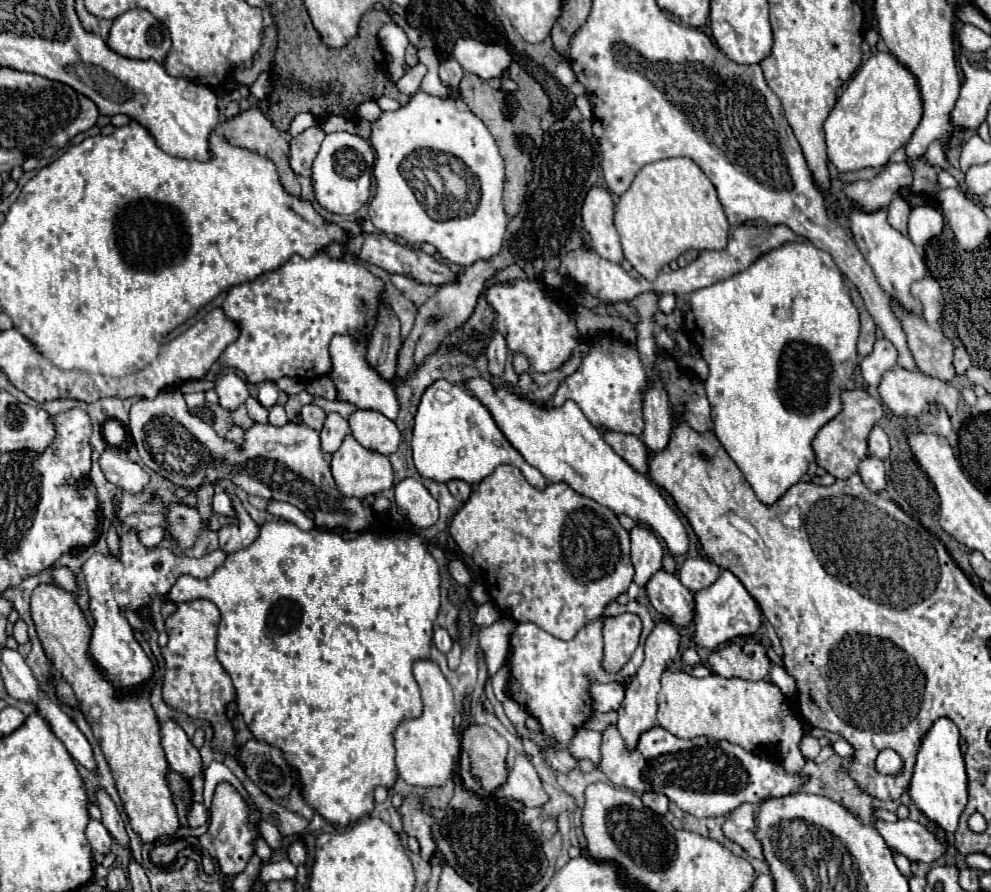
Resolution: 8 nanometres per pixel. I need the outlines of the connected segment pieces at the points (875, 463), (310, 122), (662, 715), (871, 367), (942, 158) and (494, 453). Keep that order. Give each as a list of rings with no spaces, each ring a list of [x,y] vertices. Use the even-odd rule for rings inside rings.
[[[871,456],[865,458],[859,464],[859,476],[863,478],[865,486],[871,492],[879,494],[879,492],[885,490],[885,484],[887,484],[887,480],[885,480],[885,468],[883,468],[883,462],[879,458],[871,458]]]
[[[297,118],[297,120],[293,120],[289,134],[291,136],[297,136],[301,134],[305,128],[309,128],[309,126],[315,126],[315,124],[317,124],[317,120],[315,120],[315,118]]]
[[[667,668],[661,676],[661,684],[663,690],[657,696],[657,722],[671,734],[679,738],[711,736],[715,740],[739,744],[745,750],[753,750],[757,744],[777,744],[783,758],[783,768],[789,774],[803,770],[805,760],[799,750],[799,740],[803,736],[801,720],[791,714],[785,696],[771,682],[723,678],[717,674],[695,678],[683,670],[679,672]]]
[[[877,340],[873,352],[869,356],[865,356],[859,366],[861,366],[863,380],[867,384],[871,384],[871,386],[877,386],[879,380],[881,380],[881,376],[887,370],[891,370],[891,368],[897,366],[897,350],[895,350],[895,346],[891,342]]]
[[[933,142],[933,144],[929,146],[929,150],[927,150],[927,154],[925,154],[923,158],[929,160],[931,164],[935,164],[935,166],[941,166],[941,168],[947,170],[949,174],[953,174],[953,176],[961,182],[961,186],[967,190],[965,180],[963,180],[963,172],[961,172],[961,170],[955,170],[955,168],[949,166],[949,162],[947,162],[947,152],[943,150],[943,144],[941,144],[941,142]]]
[[[437,380],[425,390],[415,416],[411,446],[417,472],[435,482],[445,484],[449,480],[465,480],[467,484],[479,484],[497,466],[509,464],[519,468],[533,488],[545,490],[547,486],[545,476],[535,466],[527,464],[525,458],[509,444],[481,400],[469,394],[463,386],[447,380]],[[459,450],[465,450],[465,456],[459,456]]]

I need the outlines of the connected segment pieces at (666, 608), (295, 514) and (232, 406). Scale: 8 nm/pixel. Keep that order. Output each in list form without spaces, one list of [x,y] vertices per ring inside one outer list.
[[[659,570],[645,586],[649,600],[657,612],[661,612],[671,624],[687,628],[693,624],[695,600],[693,594],[679,582],[675,574]]]
[[[269,502],[269,508],[267,508],[273,516],[277,518],[283,518],[287,522],[293,522],[297,524],[301,530],[313,530],[315,528],[315,522],[309,520],[297,506],[293,504],[285,504],[285,502]]]
[[[225,374],[225,376],[217,376],[217,388],[215,392],[219,394],[219,404],[233,412],[237,410],[241,404],[245,404],[245,400],[249,398],[247,386],[243,380],[239,380],[235,374]]]

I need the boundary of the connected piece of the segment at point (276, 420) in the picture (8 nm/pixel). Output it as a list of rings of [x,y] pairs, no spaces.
[[[275,404],[275,406],[269,410],[269,422],[271,422],[273,426],[285,426],[285,424],[287,424],[287,414],[285,414],[283,406]]]

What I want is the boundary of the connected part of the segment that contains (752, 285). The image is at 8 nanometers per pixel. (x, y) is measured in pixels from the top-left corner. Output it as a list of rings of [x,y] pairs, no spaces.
[[[787,242],[775,250],[769,250],[765,254],[761,254],[749,268],[737,272],[735,276],[715,282],[713,286],[701,288],[697,292],[691,292],[685,304],[685,298],[677,300],[677,308],[683,312],[685,320],[683,320],[683,332],[689,338],[689,342],[693,346],[697,346],[697,350],[701,352],[703,360],[709,366],[709,376],[705,380],[705,392],[707,392],[707,400],[711,406],[711,418],[713,418],[713,430],[717,440],[721,442],[721,446],[725,448],[725,452],[731,456],[731,460],[739,466],[741,474],[745,476],[745,480],[751,484],[751,488],[755,490],[757,498],[771,506],[775,504],[793,484],[801,482],[801,478],[807,474],[809,464],[815,460],[815,452],[813,452],[813,438],[815,434],[841,412],[841,392],[843,390],[851,390],[853,388],[853,370],[859,364],[859,356],[855,352],[855,344],[857,344],[857,336],[859,336],[859,312],[851,302],[849,296],[849,288],[845,286],[843,274],[841,270],[835,266],[831,254],[827,254],[825,250],[819,250],[817,246],[813,246],[811,242]]]

